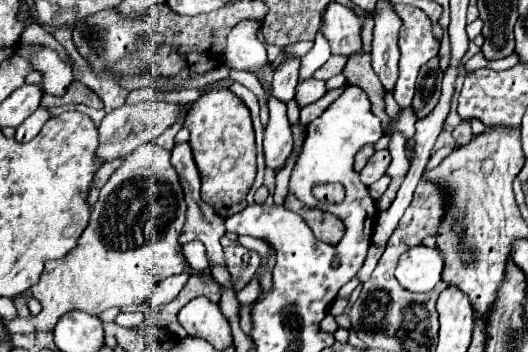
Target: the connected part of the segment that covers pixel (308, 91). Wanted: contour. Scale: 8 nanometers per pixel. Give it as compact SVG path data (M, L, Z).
M308 79L296 87L296 101L300 107L318 101L326 93L326 81L318 79Z

